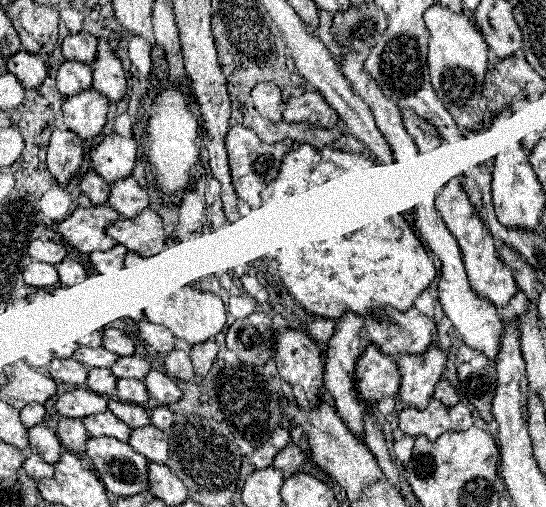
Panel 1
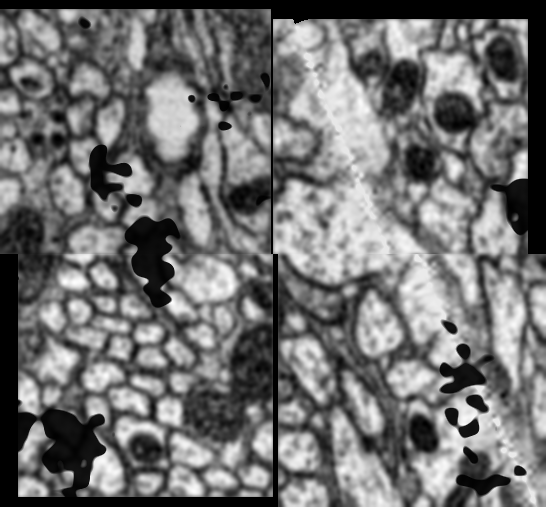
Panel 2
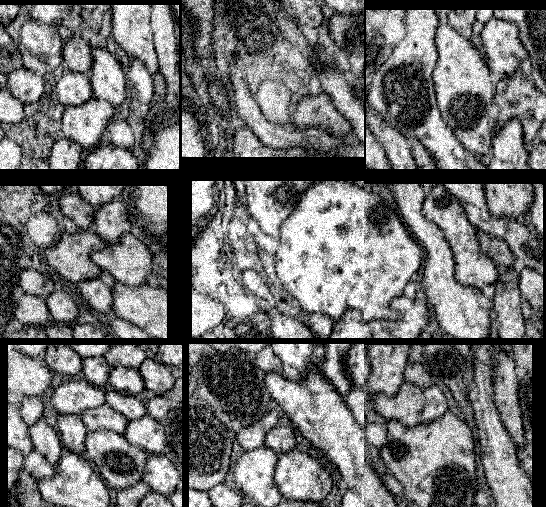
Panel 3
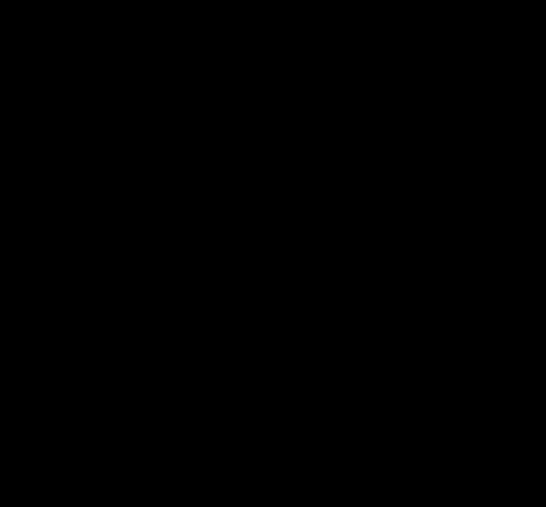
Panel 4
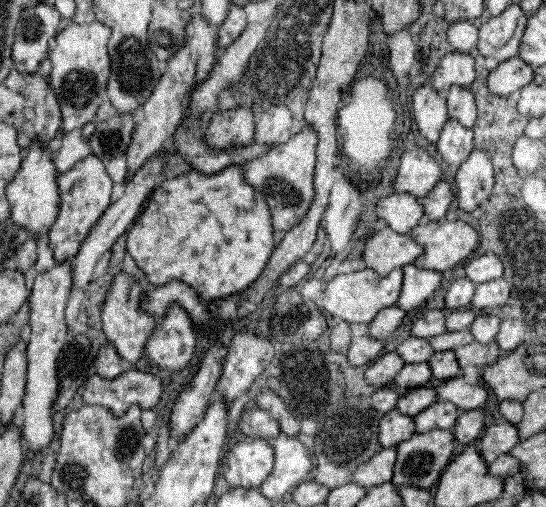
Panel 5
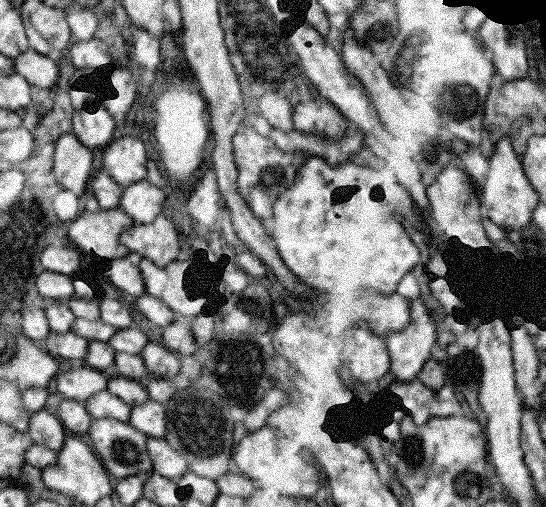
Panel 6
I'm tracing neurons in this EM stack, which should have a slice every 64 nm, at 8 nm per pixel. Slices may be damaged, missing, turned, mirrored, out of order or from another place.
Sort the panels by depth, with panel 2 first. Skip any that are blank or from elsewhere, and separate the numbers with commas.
2, 5, 6, 1, 3

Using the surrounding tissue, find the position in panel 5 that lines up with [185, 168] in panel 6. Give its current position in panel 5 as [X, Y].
[363, 177]

